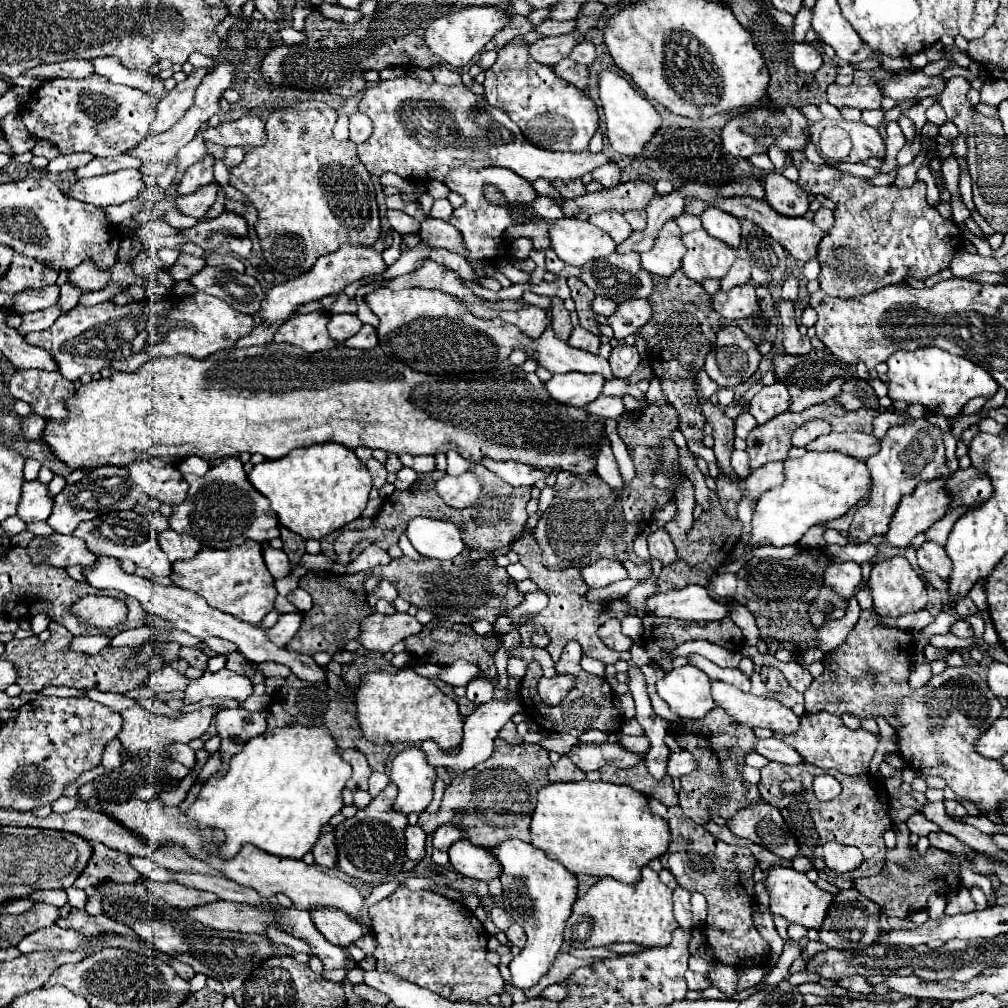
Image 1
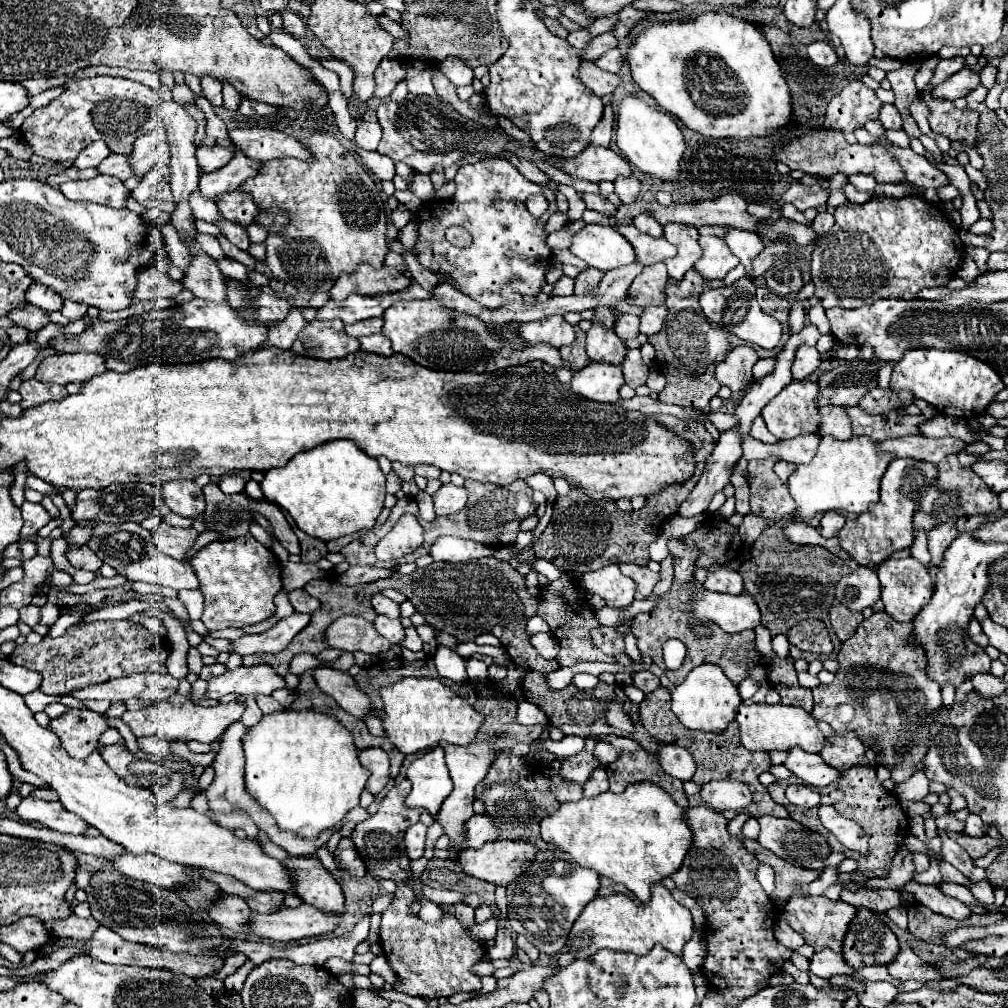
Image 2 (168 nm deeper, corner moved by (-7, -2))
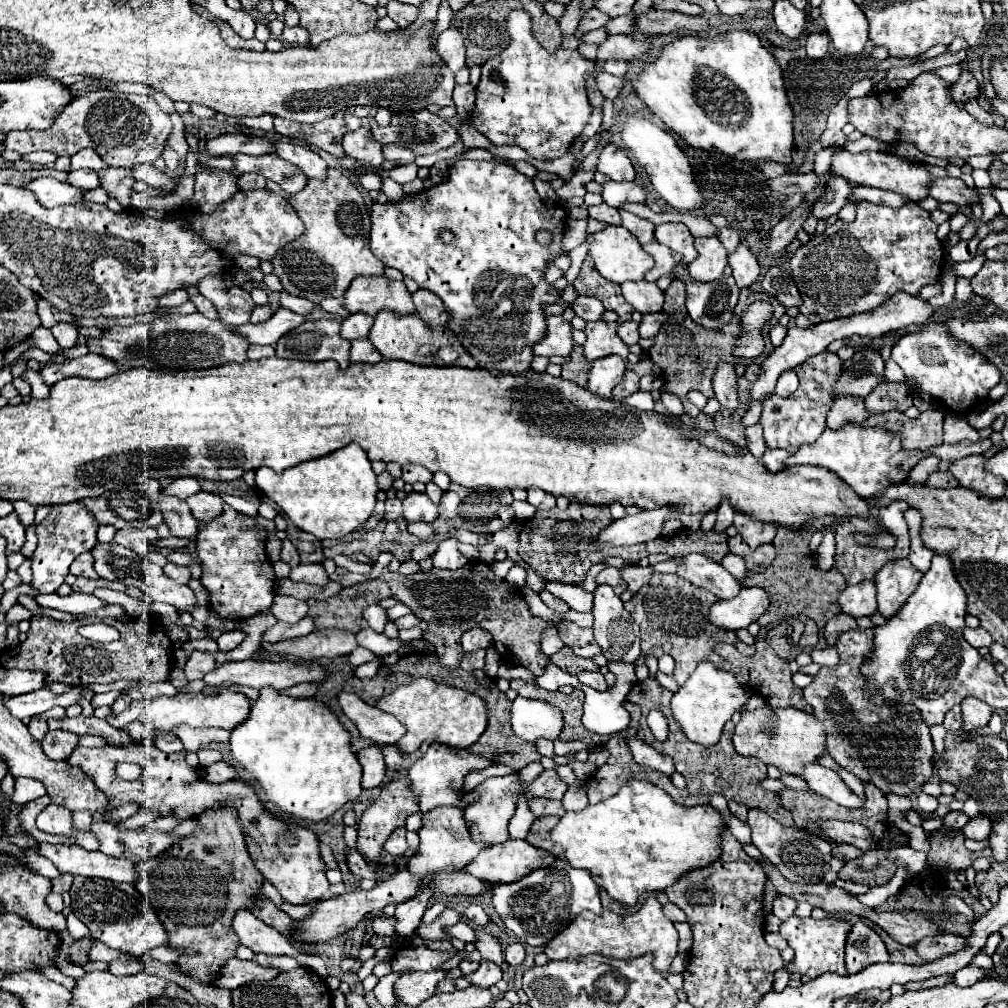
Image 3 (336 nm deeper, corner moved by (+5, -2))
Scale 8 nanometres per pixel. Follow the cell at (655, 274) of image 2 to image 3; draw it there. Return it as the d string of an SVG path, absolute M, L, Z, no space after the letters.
M624 281L622 283L624 299L640 313L656 313L662 311L664 295L656 283L650 281Z

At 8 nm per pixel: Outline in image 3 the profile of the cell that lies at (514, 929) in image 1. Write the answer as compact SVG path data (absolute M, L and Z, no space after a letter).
M510 943L510 945L506 945L504 959L506 959L508 965L518 967L524 961L524 957L526 957L526 951L524 951L524 945L522 943Z

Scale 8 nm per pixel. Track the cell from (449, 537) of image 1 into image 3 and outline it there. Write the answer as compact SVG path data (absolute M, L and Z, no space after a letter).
M450 537L450 539L444 539L436 553L432 555L432 561L434 561L434 567L436 569L458 569L458 567L464 567L468 563L468 559L458 551L458 545L460 541Z

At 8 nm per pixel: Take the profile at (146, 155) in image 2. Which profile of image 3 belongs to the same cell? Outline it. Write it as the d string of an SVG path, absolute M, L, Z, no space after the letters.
M106 167L104 173L100 173L100 185L106 189L108 195L116 197L124 207L130 205L132 197L132 185L134 185L134 167Z

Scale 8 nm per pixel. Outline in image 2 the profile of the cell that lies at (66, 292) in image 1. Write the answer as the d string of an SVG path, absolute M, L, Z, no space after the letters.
M49 323L36 334L34 342L39 347L46 348L48 346L49 340L53 337L62 334L63 329L64 326L62 325Z

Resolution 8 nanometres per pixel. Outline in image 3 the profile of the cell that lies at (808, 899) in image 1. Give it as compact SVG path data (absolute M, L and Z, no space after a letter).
M792 915L780 925L780 935L788 941L788 945L794 949L796 957L794 961L788 963L788 969L792 973L802 973L808 977L818 977L822 973L836 973L836 975L846 975L844 967L844 943L846 935L850 931L850 923L844 919L812 919L812 917L798 917Z

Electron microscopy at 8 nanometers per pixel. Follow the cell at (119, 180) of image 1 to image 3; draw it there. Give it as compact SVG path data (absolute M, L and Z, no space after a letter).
M40 177L28 185L28 189L36 195L36 199L44 207L58 207L64 203L80 203L84 199L84 189L76 189L74 185L68 185L66 181L60 183L54 177Z

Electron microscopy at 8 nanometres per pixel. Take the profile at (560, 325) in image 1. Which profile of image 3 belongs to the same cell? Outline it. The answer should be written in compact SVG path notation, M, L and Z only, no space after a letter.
M574 347L568 361L562 365L562 377L568 379L568 381L574 381L578 383L580 387L586 385L586 371L590 369L590 361L584 359L584 353L582 353L582 347Z

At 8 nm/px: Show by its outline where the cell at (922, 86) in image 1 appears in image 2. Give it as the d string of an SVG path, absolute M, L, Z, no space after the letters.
M966 67L960 73L956 73L950 81L944 81L944 85L938 85L936 89L932 89L932 95L946 97L946 99L954 101L958 97L966 97L978 85L980 85L980 75L976 71L972 71L972 69Z

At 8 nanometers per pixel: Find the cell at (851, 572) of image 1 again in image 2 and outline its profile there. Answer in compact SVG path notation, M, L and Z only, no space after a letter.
M858 567L856 573L842 577L836 585L836 599L852 611L872 607L880 599L880 581L876 571Z

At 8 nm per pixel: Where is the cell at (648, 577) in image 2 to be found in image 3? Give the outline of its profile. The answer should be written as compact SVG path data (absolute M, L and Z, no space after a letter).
M606 567L604 571L600 571L600 575L596 577L596 583L610 585L614 589L614 593L618 593L618 595L622 595L628 587L628 585L624 585L624 579L620 577L620 569L616 569L616 567Z

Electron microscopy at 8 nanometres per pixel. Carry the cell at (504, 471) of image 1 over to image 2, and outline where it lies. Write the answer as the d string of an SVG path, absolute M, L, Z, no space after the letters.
M536 473L536 475L528 477L528 479L526 479L526 483L528 483L532 489L536 489L536 491L542 491L542 493L546 495L546 501L548 501L548 503L556 501L558 493L556 493L556 489L554 489L552 477L548 477L546 473Z

